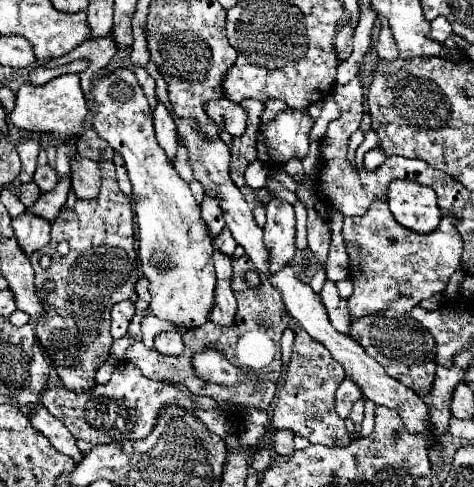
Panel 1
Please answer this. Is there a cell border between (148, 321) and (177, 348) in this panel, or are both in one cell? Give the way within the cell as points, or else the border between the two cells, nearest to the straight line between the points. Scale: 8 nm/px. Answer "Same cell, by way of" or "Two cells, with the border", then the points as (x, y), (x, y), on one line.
Two cells, with the border (154, 347), (154, 340), (161, 332), (171, 332), (177, 330)

